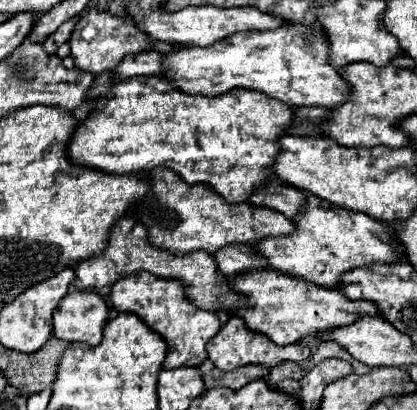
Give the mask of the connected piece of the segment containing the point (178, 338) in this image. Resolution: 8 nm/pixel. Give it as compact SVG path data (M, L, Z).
M141 271L139 275L131 275L125 279L119 279L109 293L109 299L117 311L135 313L141 317L153 331L157 331L169 345L167 359L163 363L165 369L175 369L181 365L197 367L205 361L205 345L207 341L217 335L221 329L221 321L217 313L199 309L193 305L185 295L185 285L179 279L163 279L157 275L151 275L147 271Z

